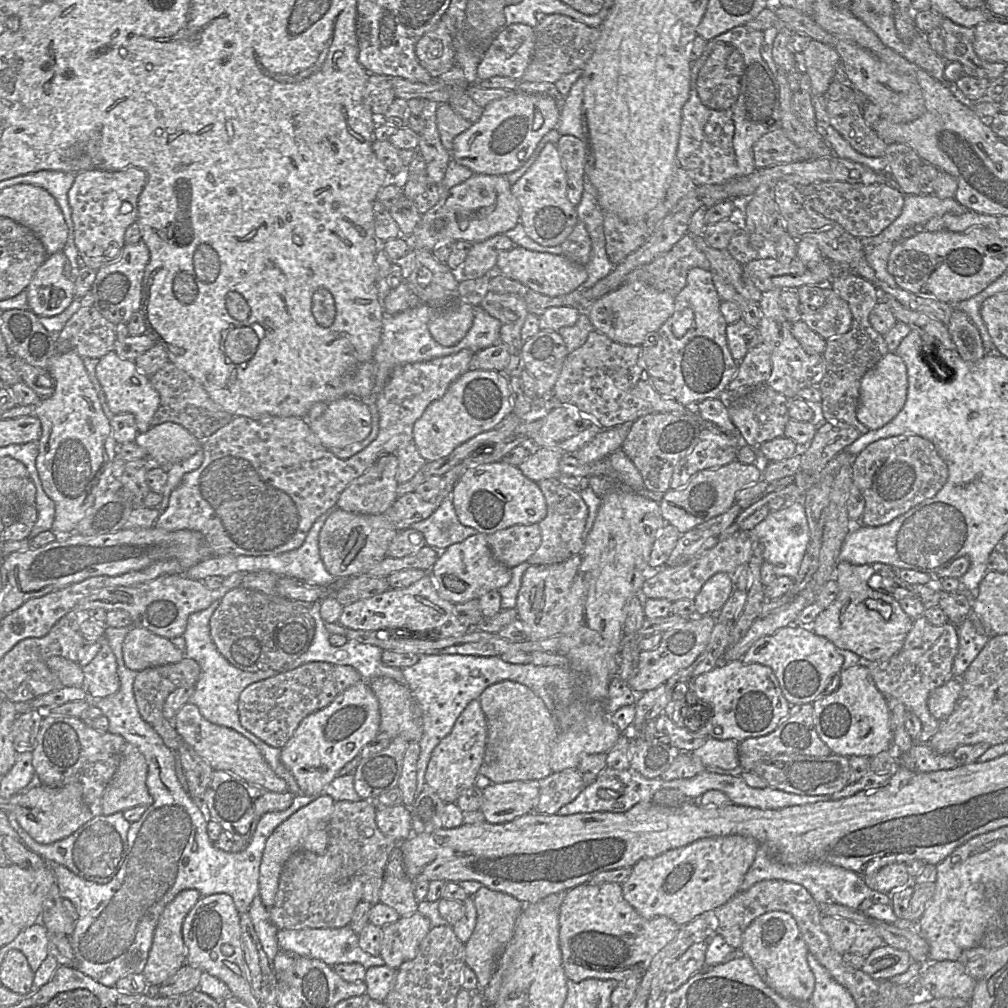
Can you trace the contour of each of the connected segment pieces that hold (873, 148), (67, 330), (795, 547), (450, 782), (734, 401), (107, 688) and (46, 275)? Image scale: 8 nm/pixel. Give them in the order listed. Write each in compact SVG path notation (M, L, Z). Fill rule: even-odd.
M828 100L827 114L832 126L849 144L867 157L883 157L888 144L864 120L858 102Z
M95 306L80 307L57 336L57 352L74 351L82 358L100 359L115 350L116 325L108 321Z
M787 501L780 510L770 511L768 516L752 530L743 532L748 533L752 540L757 540L763 545L763 559L773 566L773 571L777 577L787 576L794 579L797 576L810 542L810 531L802 501Z
M477 699L470 701L455 721L451 731L433 749L425 772L425 785L431 787L439 798L445 802L455 802L458 796L471 787L484 762L488 734L486 716Z
M768 385L741 387L736 391L726 391L725 389L723 396L718 398L727 402L730 420L738 429L738 436L744 444L758 449L762 443L784 436L785 426L790 419L789 400Z
M105 636L86 642L77 662L84 673L84 688L89 698L103 698L120 688L116 657Z
M62 251L48 255L26 288L29 309L38 317L62 313L75 298L74 279L64 274Z

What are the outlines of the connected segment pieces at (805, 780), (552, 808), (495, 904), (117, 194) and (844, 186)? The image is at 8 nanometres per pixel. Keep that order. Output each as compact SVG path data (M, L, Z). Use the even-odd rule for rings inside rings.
M834 753L827 756L776 754L762 758L752 772L762 777L772 788L799 795L832 795L850 784L849 757Z
M578 769L552 772L538 781L540 794L533 812L543 814L557 814L563 806L574 801L586 787Z
M482 886L472 897L476 908L477 919L472 936L465 943L464 955L465 964L470 967L477 976L478 990L482 990L489 984L489 981L497 967L499 956L511 940L517 917L525 905L509 894L494 891L484 886Z
M138 167L76 173L67 196L74 225L74 242L88 267L97 271L120 258L125 245L125 231L136 222L138 198L146 182L147 173Z
M847 182L814 183L801 188L801 193L817 213L837 222L849 234L861 240L870 240L879 235L899 217L905 196L888 183L871 185Z

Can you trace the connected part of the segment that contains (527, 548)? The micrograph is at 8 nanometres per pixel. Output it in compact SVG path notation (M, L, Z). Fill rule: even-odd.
M537 523L513 525L487 535L487 543L495 559L510 569L526 562L541 542Z

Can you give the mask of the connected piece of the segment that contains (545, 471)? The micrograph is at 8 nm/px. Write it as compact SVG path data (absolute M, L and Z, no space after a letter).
M541 447L518 467L527 478L535 482L558 478L561 475L559 463L565 454L566 452L560 449Z

